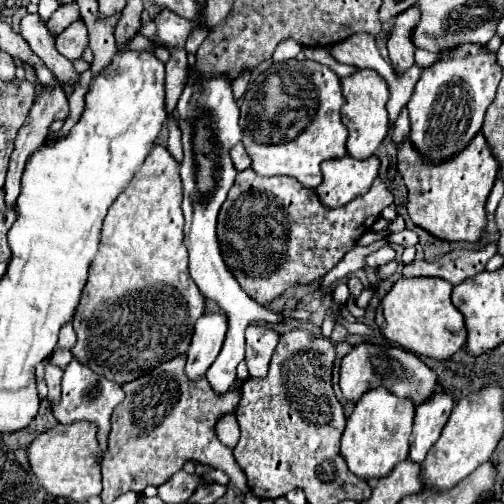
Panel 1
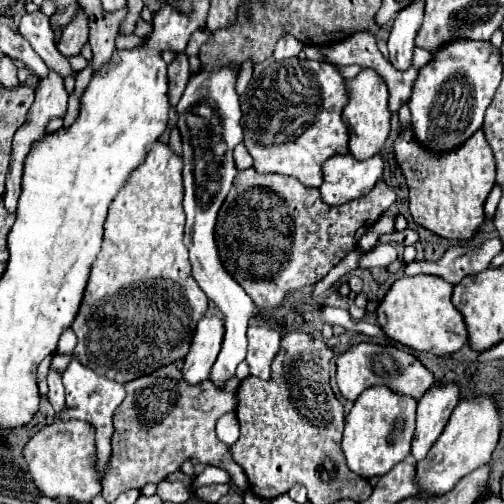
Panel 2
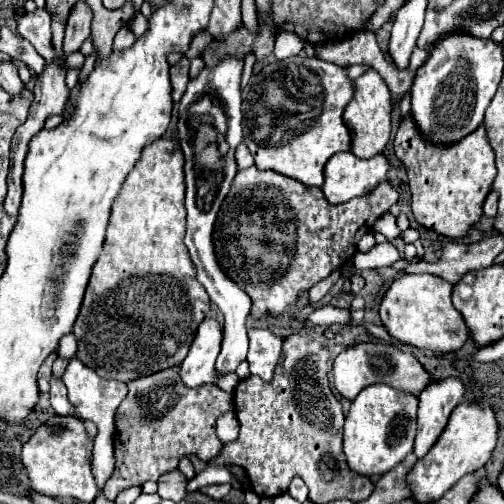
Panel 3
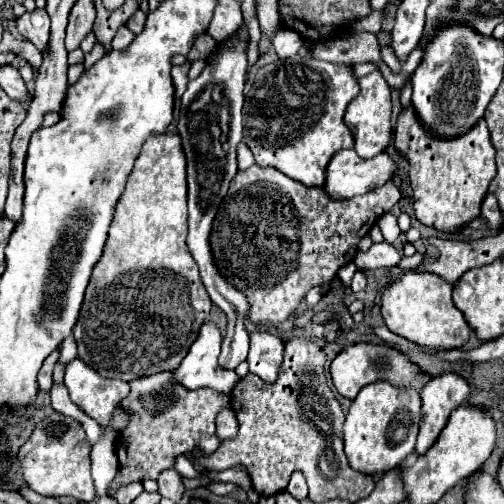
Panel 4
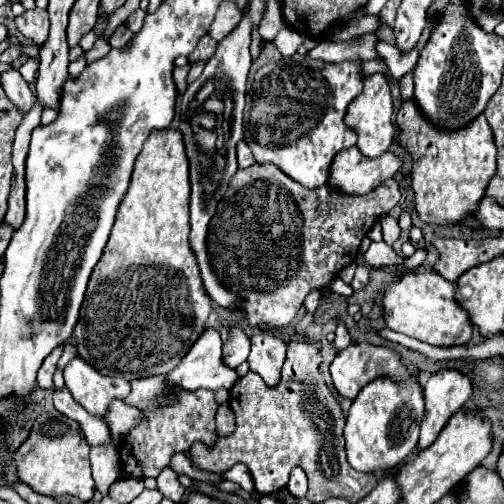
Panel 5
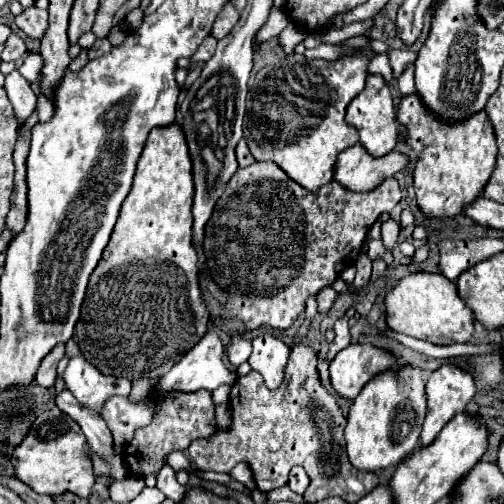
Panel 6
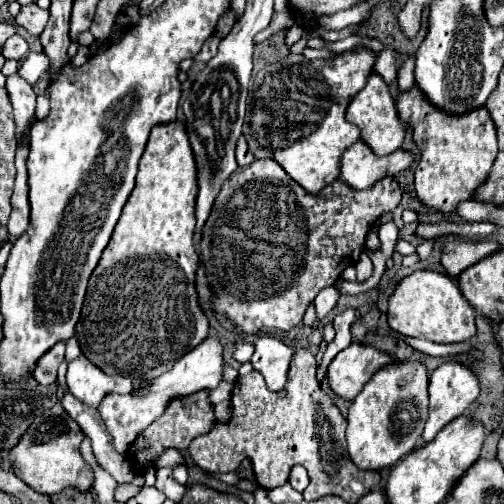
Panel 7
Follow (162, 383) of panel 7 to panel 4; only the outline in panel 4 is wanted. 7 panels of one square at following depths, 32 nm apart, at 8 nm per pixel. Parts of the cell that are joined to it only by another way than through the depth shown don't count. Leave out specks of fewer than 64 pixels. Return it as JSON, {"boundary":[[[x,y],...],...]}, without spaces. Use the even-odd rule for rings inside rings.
{"boundary":[[[204,322],[196,342],[190,346],[182,364],[174,370],[174,376],[188,390],[194,388],[214,388],[230,394],[238,382],[236,372],[222,370],[218,366],[222,334],[214,322]],[[118,406],[118,408],[114,410],[114,418],[112,418],[112,426],[114,426],[114,430],[120,432],[120,430],[128,424],[128,420],[130,420],[130,414],[124,412],[124,410]]]}

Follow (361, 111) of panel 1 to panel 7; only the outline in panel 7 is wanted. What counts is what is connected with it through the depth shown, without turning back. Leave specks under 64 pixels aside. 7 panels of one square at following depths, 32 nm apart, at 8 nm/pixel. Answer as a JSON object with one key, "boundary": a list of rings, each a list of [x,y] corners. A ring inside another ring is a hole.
{"boundary":[[[370,74],[368,76],[368,82],[366,82],[364,90],[360,90],[354,96],[354,100],[348,104],[346,120],[360,128],[360,136],[362,136],[360,140],[368,142],[368,148],[372,148],[372,152],[376,152],[376,156],[392,154],[404,142],[406,126],[400,122],[394,100],[392,100],[392,96],[388,92],[388,86],[386,86],[386,82],[382,80],[380,74]]]}

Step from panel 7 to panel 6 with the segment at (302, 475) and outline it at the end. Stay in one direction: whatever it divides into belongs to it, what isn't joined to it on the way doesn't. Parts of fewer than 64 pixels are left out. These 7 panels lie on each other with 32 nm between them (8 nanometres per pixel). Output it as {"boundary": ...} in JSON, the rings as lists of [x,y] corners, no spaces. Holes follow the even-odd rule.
{"boundary":[[[300,466],[292,468],[292,472],[290,472],[290,482],[288,482],[288,486],[292,488],[292,492],[296,492],[296,494],[304,494],[304,490],[308,488],[308,476],[306,476],[304,468],[300,468]]]}

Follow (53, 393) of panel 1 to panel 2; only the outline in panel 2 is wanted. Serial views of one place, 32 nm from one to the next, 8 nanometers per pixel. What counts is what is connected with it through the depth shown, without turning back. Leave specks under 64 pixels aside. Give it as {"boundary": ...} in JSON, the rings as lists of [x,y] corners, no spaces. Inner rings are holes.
{"boundary":[[[50,368],[50,370],[48,370],[48,376],[46,376],[48,388],[50,388],[48,400],[50,400],[50,404],[54,406],[56,412],[60,412],[60,410],[64,408],[64,386],[62,386],[62,382],[60,382],[60,376],[62,376],[62,374],[60,374],[58,370],[54,370],[54,368]]]}

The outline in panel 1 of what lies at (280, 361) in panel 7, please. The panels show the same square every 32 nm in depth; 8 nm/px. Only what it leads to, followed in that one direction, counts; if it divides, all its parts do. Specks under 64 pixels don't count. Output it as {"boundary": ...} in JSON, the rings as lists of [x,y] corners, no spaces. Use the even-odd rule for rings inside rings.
{"boundary":[[[250,324],[246,328],[246,366],[250,376],[266,376],[272,352],[278,344],[278,332],[266,324]]]}

